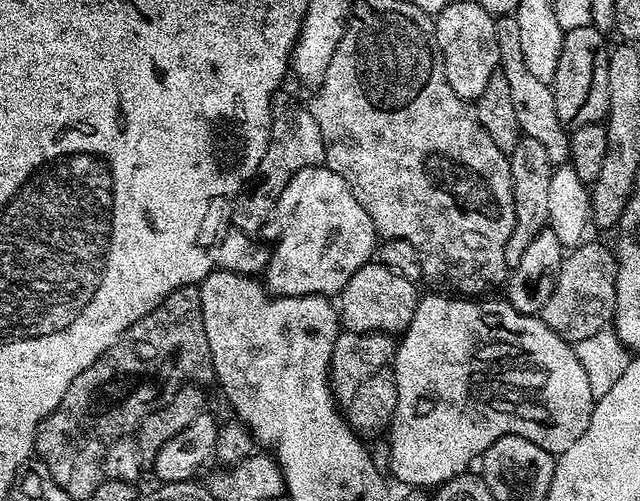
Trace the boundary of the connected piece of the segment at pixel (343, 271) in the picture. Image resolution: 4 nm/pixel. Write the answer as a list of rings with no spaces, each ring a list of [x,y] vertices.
[[[316,169],[309,175],[312,176],[305,181],[304,188],[301,189],[300,196],[296,199],[296,208],[293,209],[292,216],[288,219],[288,228],[281,233],[280,240],[277,241],[276,247],[274,243],[274,250],[268,256],[268,265],[262,272],[262,279],[266,284],[267,290],[276,297],[280,295],[335,296],[337,293],[344,290],[344,286],[346,286],[346,284],[350,281],[352,274],[354,274],[360,267],[363,267],[365,263],[369,262],[374,255],[374,251],[368,247],[368,222],[370,222],[370,217],[366,213],[366,209],[362,209],[362,205],[358,205],[358,201],[352,195],[352,191],[346,185],[346,181],[343,177],[341,177],[341,175],[336,171],[330,171],[327,169]]]

